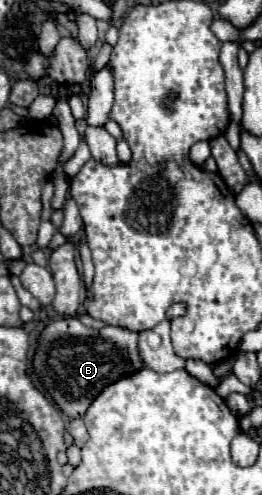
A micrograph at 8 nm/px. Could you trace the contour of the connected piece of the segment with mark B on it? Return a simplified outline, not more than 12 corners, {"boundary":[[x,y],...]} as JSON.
{"boundary":[[51,322],[33,366],[67,418],[143,366],[137,334]]}

